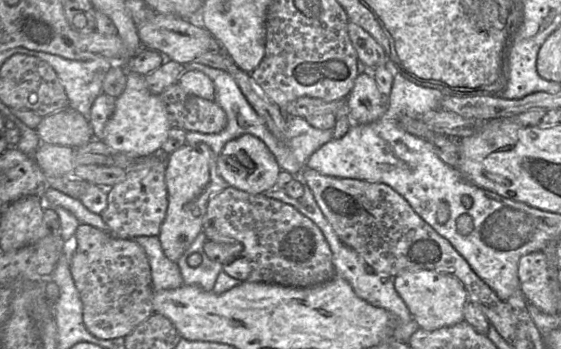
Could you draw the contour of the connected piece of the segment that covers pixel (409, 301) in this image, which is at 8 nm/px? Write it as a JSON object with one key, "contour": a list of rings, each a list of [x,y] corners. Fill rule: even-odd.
{"contour":[[[437,270],[405,272],[393,277],[394,287],[420,328],[436,330],[463,321],[467,292],[454,275]]]}

